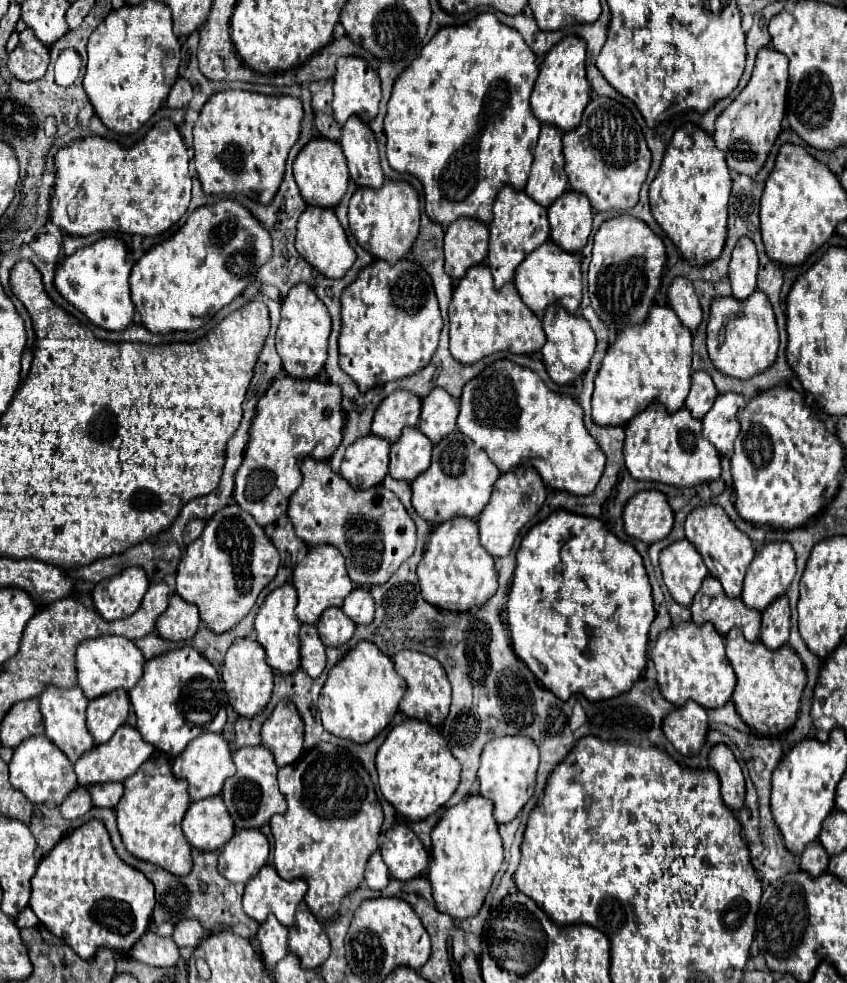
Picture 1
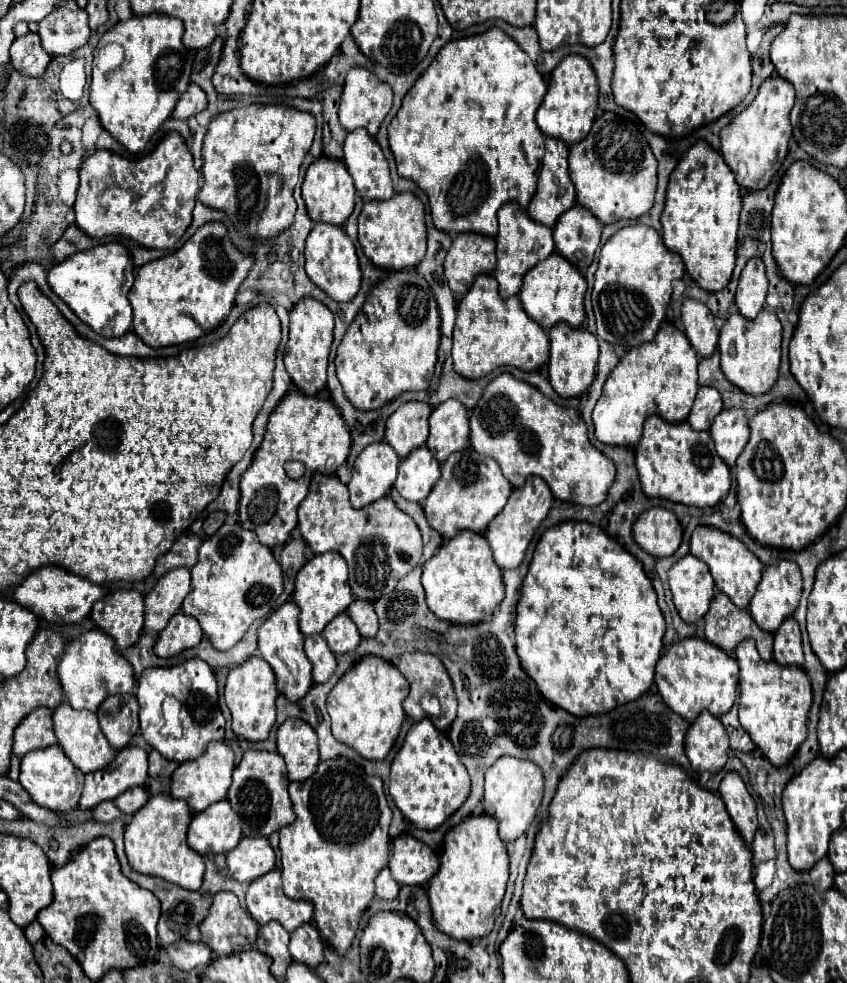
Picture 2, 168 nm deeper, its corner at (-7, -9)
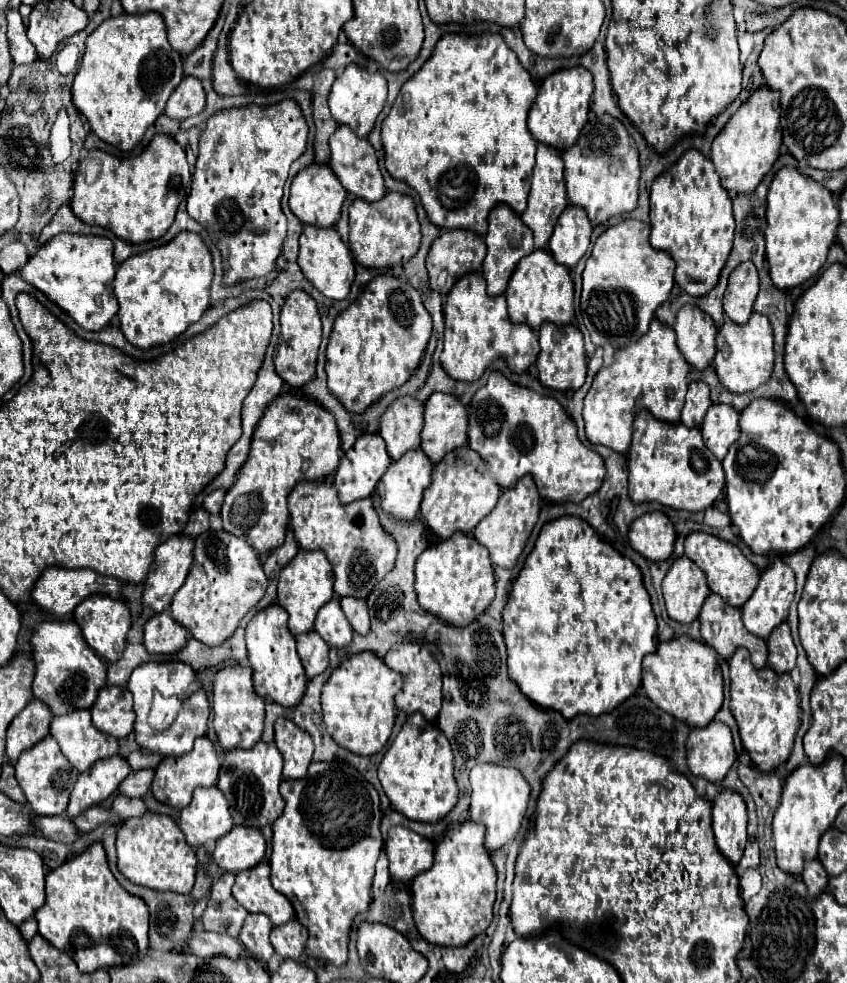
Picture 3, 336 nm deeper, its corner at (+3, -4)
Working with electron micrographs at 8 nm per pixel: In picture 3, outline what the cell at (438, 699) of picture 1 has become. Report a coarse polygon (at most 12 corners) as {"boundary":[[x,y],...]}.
{"boundary":[[397,643],[385,663],[403,675],[397,709],[435,721],[443,703],[431,651]]}

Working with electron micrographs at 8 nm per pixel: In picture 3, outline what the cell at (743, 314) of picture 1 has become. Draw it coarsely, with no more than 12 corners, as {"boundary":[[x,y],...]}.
{"boundary":[[765,315],[717,333],[715,371],[731,393],[773,373]]}

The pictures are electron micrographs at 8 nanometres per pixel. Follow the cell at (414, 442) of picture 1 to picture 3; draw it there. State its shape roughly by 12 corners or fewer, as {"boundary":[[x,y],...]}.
{"boundary":[[421,449],[379,479],[381,509],[399,523],[419,517],[433,463]]}

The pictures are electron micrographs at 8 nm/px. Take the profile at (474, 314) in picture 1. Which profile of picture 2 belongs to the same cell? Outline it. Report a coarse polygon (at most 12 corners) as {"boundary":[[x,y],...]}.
{"boundary":[[491,274],[457,306],[453,366],[535,370],[549,338]]}

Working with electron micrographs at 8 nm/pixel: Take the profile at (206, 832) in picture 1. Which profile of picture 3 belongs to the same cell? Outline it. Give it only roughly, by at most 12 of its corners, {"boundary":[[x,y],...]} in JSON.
{"boundary":[[215,785],[197,787],[179,827],[191,847],[227,835],[233,817]]}

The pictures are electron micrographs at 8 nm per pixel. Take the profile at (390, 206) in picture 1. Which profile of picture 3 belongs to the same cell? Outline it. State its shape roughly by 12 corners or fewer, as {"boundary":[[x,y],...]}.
{"boundary":[[409,195],[355,199],[349,247],[363,267],[407,263],[421,227]]}

